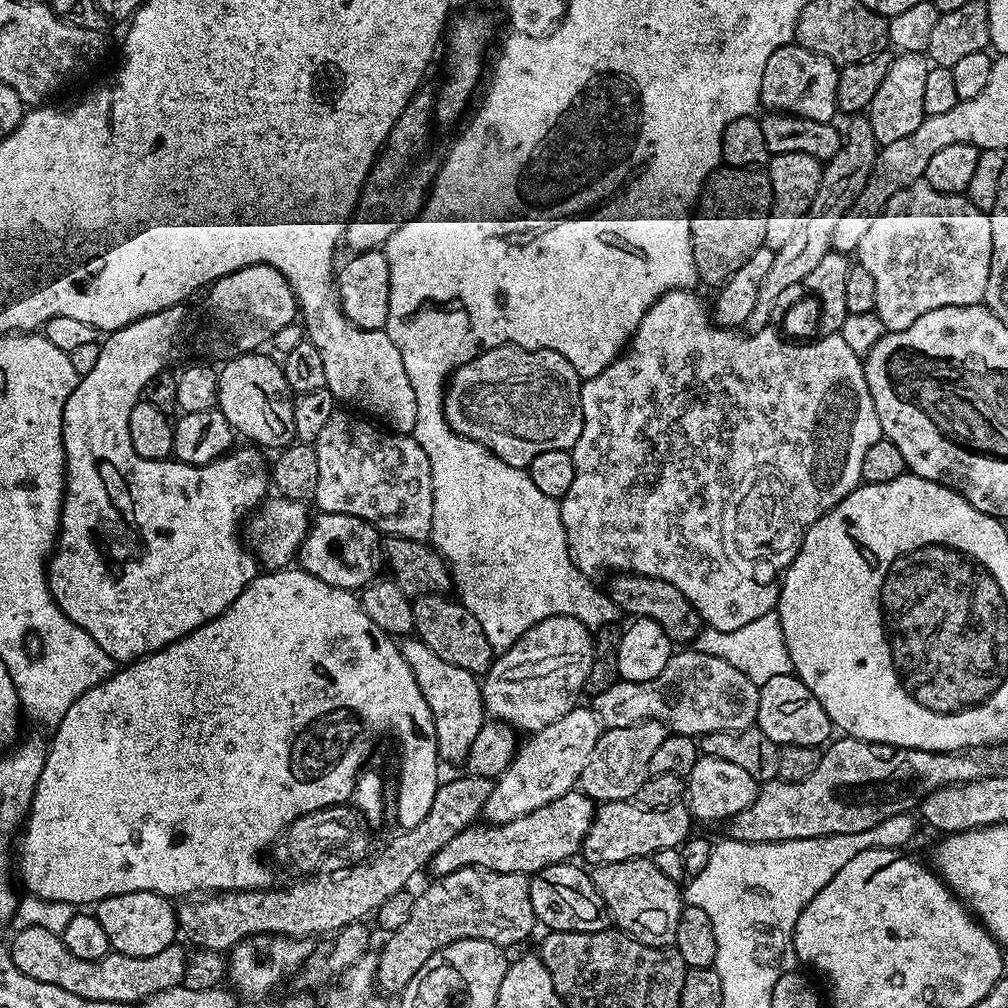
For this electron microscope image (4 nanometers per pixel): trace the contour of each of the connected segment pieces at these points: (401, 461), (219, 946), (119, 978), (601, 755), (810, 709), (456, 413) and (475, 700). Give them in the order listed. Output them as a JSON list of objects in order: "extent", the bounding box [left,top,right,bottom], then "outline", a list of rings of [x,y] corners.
[{"extent":[314,410,434,542],"outline":[[[337,410],[330,422],[326,422],[322,434],[318,434],[314,447],[318,454],[318,490],[314,504],[320,512],[362,518],[381,533],[401,536],[404,540],[424,542],[431,537],[434,478],[430,474],[430,458],[426,458],[426,450],[418,446],[414,437],[410,434],[393,434],[351,411]]]},{"extent":[178,775,493,954],"outline":[[[461,775],[437,787],[430,814],[426,814],[418,826],[397,831],[397,836],[367,862],[334,868],[323,878],[301,879],[293,888],[225,892],[189,899],[178,908],[179,931],[183,935],[185,932],[197,949],[224,954],[250,936],[327,937],[348,924],[361,923],[375,914],[388,898],[407,889],[411,880],[431,865],[434,854],[452,838],[477,823],[486,798],[492,793],[493,781],[482,776]]]},{"extent":[10,928,189,1005],"outline":[[[21,928],[15,935],[10,940],[10,949],[14,965],[22,974],[95,1001],[139,1005],[149,996],[183,984],[188,969],[189,953],[183,952],[179,943],[171,944],[162,950],[162,954],[154,954],[150,958],[130,958],[126,954],[111,951],[106,958],[86,962],[86,958],[74,958],[74,954],[66,950],[63,939],[50,930]]]},{"extent":[579,720,670,802],"outline":[[[644,720],[641,724],[621,728],[604,728],[594,746],[594,754],[590,754],[590,762],[586,762],[580,775],[579,791],[585,792],[593,802],[632,800],[638,794],[638,790],[642,790],[642,782],[646,782],[646,778],[652,775],[650,770],[652,755],[656,753],[658,746],[662,746],[662,742],[666,742],[669,733],[670,729],[660,720]]]},{"extent":[755,674,834,748],"outline":[[[779,674],[760,684],[755,727],[760,728],[762,734],[770,738],[770,742],[781,746],[793,744],[820,748],[827,745],[834,736],[834,725],[826,710],[822,710],[822,702],[814,698],[812,691],[795,674]]]},{"extent":[444,344,584,469],"outline":[[[503,344],[474,357],[470,362],[466,362],[452,373],[444,397],[444,417],[446,422],[452,425],[452,429],[455,430],[458,436],[466,436],[469,440],[486,446],[495,456],[502,458],[502,462],[506,462],[510,466],[527,469],[528,464],[534,462],[534,458],[538,458],[538,454],[546,454],[546,450],[566,452],[578,442],[578,438],[582,434],[582,422],[584,421],[582,418],[582,398],[580,397],[581,383],[582,378],[576,373],[574,366],[570,366],[570,362],[566,362],[566,358],[554,350],[530,350],[529,348],[519,348],[517,344]]]},{"extent":[400,638,486,765],"outline":[[[408,638],[400,644],[402,658],[410,666],[414,678],[418,682],[418,690],[422,690],[422,698],[426,698],[426,706],[430,706],[430,714],[436,719],[436,750],[441,761],[448,764],[463,765],[470,753],[474,738],[482,730],[486,713],[484,710],[484,694],[481,681],[473,672],[462,670],[462,666],[438,658],[426,642]]]}]

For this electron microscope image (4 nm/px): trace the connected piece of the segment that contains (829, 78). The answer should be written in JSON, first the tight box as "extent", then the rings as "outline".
{"extent":[760,42,840,123],"outline":[[[795,42],[782,46],[770,54],[766,70],[762,74],[760,102],[773,112],[789,112],[792,116],[814,118],[814,122],[833,123],[838,116],[838,78],[840,68],[830,58],[814,50],[806,50]]]}

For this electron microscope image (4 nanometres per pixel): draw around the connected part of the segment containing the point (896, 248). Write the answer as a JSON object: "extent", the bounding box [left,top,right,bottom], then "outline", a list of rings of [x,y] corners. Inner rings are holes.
{"extent":[854,179,992,332],"outline":[[[924,179],[915,180],[910,186],[906,186],[898,194],[894,194],[888,200],[888,204],[880,209],[877,216],[873,216],[870,222],[870,230],[866,230],[866,234],[862,237],[862,242],[858,242],[854,256],[865,270],[874,277],[874,286],[876,287],[876,311],[878,318],[882,318],[882,326],[889,332],[897,332],[898,330],[906,330],[906,326],[918,322],[918,318],[922,318],[922,314],[930,314],[930,310],[938,310],[942,306],[970,306],[971,304],[979,304],[986,294],[986,278],[990,278],[990,258],[992,257],[992,231],[990,230],[991,215],[983,212],[978,206],[974,206],[967,195],[961,194],[951,196],[950,194],[942,194],[938,190],[934,190],[934,186],[930,186]]]}

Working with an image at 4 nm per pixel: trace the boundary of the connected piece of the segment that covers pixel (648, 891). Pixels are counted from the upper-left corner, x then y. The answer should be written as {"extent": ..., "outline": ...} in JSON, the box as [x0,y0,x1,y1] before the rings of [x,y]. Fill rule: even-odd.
{"extent":[591,858,682,948],"outline":[[[650,858],[595,865],[591,873],[594,886],[608,908],[611,923],[643,944],[663,948],[673,943],[678,930],[682,892]]]}

